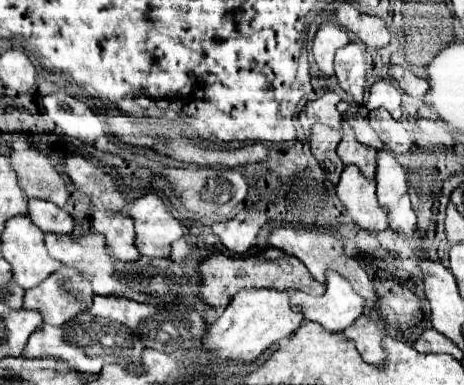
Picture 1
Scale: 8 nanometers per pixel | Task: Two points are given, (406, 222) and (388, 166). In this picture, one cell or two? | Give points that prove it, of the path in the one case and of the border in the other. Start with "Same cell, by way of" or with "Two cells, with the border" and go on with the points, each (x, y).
Same cell, by way of (397, 208)

